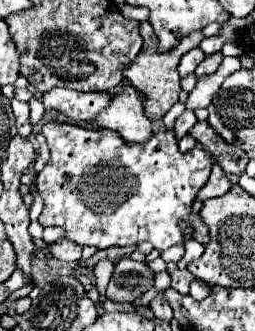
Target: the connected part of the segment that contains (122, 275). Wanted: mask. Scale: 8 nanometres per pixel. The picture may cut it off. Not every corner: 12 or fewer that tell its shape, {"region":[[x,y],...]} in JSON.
{"region":[[121,258],[105,296],[133,302],[153,286],[147,264]]}

